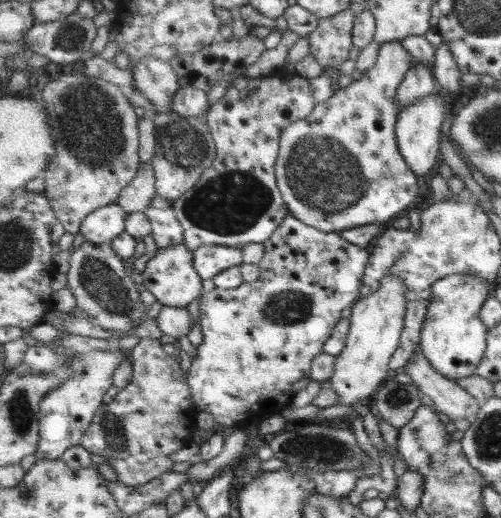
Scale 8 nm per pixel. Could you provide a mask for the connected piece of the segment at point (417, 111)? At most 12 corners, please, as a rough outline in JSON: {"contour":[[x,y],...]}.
{"contour":[[443,92],[400,111],[396,136],[417,175],[441,156]]}

